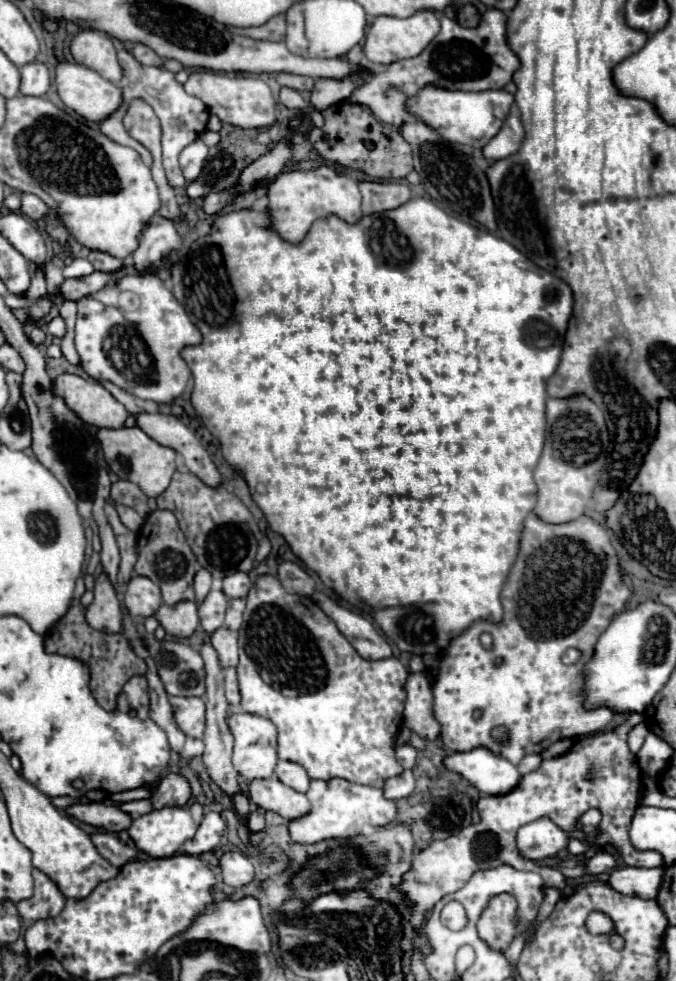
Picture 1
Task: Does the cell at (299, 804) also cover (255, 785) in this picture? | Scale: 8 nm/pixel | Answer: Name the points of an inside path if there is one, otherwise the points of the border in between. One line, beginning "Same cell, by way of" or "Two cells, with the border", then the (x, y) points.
Same cell, by way of (276, 804)

